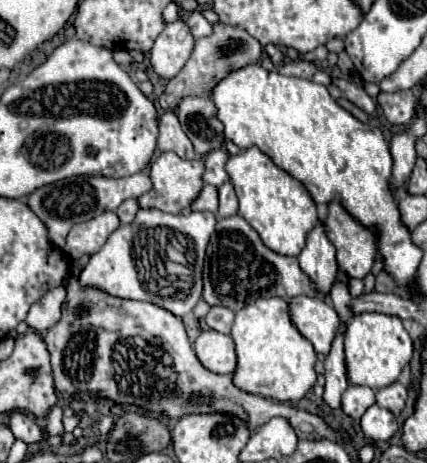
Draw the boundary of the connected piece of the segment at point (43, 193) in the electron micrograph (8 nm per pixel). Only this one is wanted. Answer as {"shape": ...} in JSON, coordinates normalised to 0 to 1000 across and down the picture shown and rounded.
{"shape":[[[323,371],[295,384],[244,384],[244,380],[173,380],[164,389],[126,393],[112,402],[98,402],[80,410],[80,419],[66,423],[66,445],[75,458],[112,488],[112,514],[117,527],[131,536],[150,536],[155,505],[164,488],[211,475],[248,454],[272,454],[290,432],[300,428],[328,428],[351,410],[356,393],[342,371]]]}

